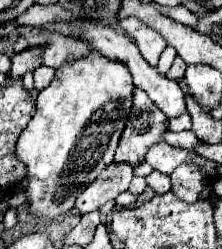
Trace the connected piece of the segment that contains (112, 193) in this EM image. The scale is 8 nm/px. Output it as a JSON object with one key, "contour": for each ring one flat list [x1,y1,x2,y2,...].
{"contour":[[111,163,79,197,77,197,77,209,81,213,91,213,105,205,111,199,117,199,123,191,127,191,129,183,133,179,131,165]]}

